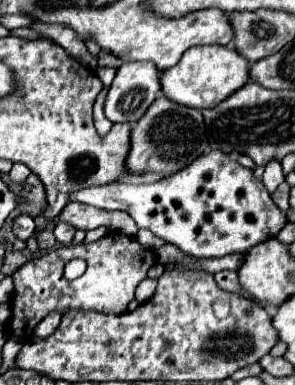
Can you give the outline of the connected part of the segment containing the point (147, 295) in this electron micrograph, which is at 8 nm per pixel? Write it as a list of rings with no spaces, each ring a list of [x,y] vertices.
[[[148,277],[141,281],[139,287],[137,287],[137,293],[135,293],[135,299],[137,299],[139,303],[151,299],[153,293],[155,293],[155,289],[157,289],[157,281],[159,281],[159,279],[151,279]]]

